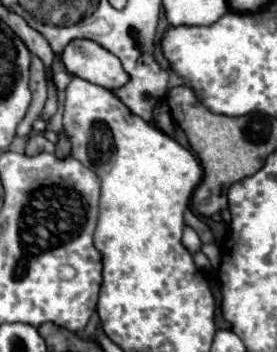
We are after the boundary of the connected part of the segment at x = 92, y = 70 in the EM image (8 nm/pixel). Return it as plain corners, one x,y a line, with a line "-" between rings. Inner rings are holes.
72,40
62,52
62,62
70,74
108,90
118,90
130,80
122,62
92,40

